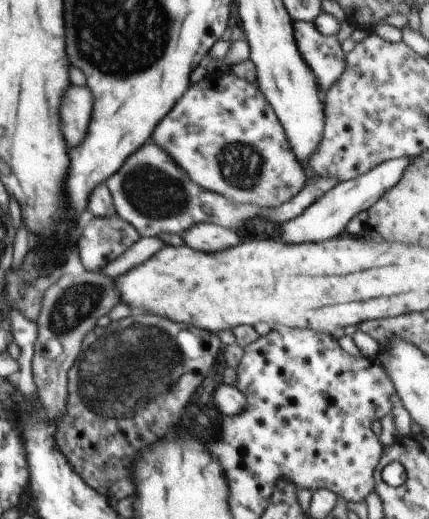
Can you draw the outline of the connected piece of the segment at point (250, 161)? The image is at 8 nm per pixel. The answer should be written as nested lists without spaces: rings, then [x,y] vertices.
[[[211,71],[206,79],[198,83],[190,84],[187,92],[176,102],[176,105],[167,113],[166,117],[160,121],[160,125],[154,129],[154,135],[152,135],[150,141],[156,142],[163,150],[166,150],[168,155],[172,157],[172,159],[188,173],[192,181],[195,181],[201,188],[219,193],[233,202],[256,204],[263,208],[275,208],[282,205],[284,202],[290,201],[293,197],[296,197],[304,187],[304,184],[308,181],[305,167],[297,160],[295,153],[292,151],[285,129],[280,123],[272,105],[268,103],[268,100],[264,97],[264,94],[258,89],[256,84],[248,83],[244,81],[244,79],[236,77],[232,71]]]

